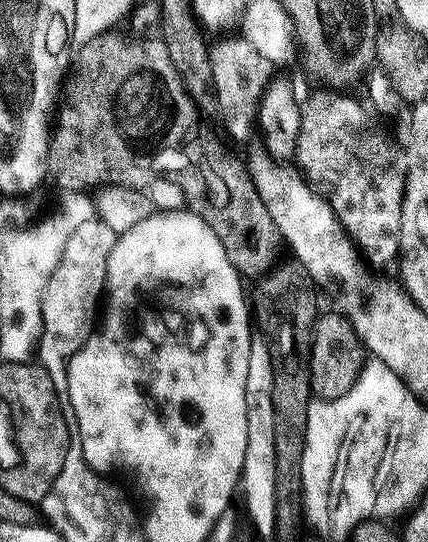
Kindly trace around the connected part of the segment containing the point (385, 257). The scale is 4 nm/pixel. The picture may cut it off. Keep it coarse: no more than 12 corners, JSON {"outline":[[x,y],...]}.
{"outline":[[350,96],[303,102],[296,167],[371,268],[408,151]]}

